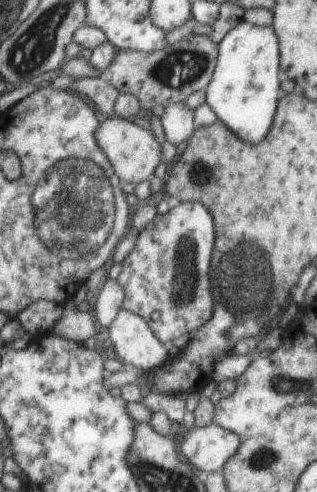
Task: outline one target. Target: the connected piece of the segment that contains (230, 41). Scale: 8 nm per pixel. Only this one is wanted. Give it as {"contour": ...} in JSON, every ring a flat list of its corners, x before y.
{"contour":[[242,20,219,42,217,63,205,89,205,102,212,108,217,120,228,127,240,140,248,144,258,144,270,130,274,112,284,95,279,65,279,40,272,27,259,27]]}

